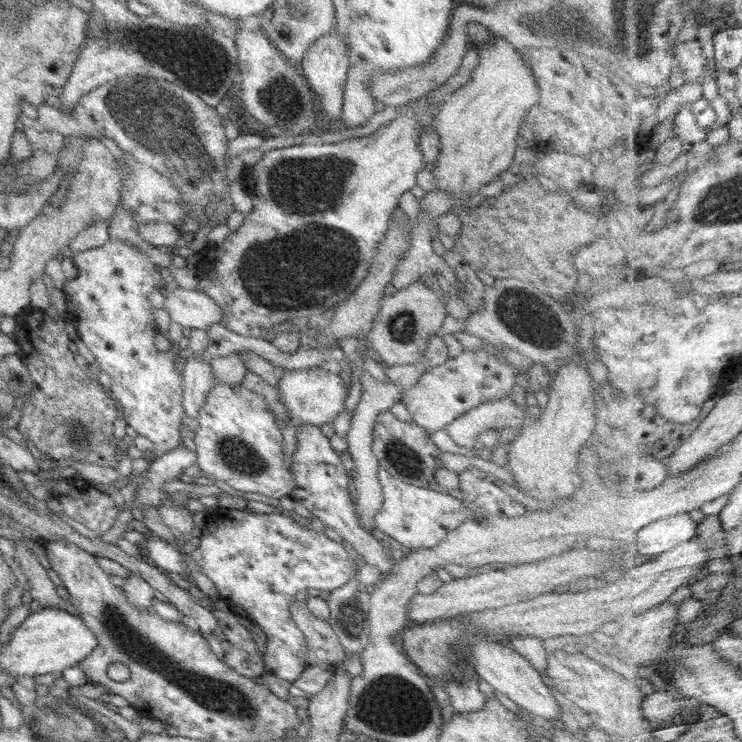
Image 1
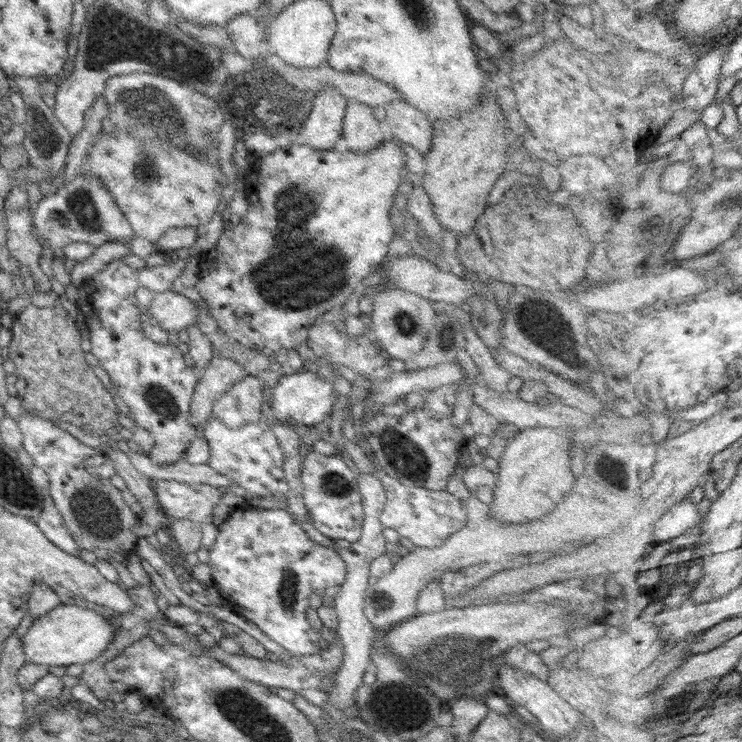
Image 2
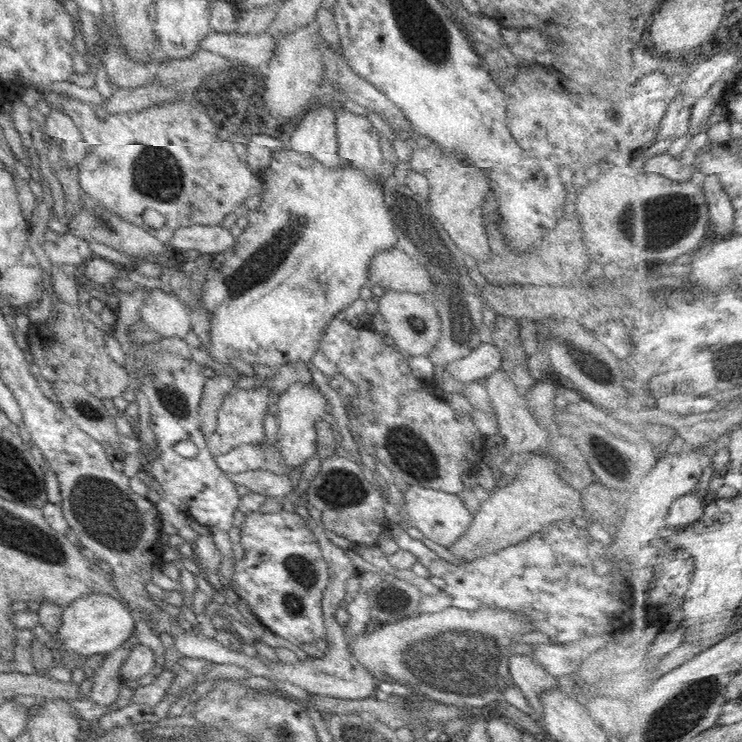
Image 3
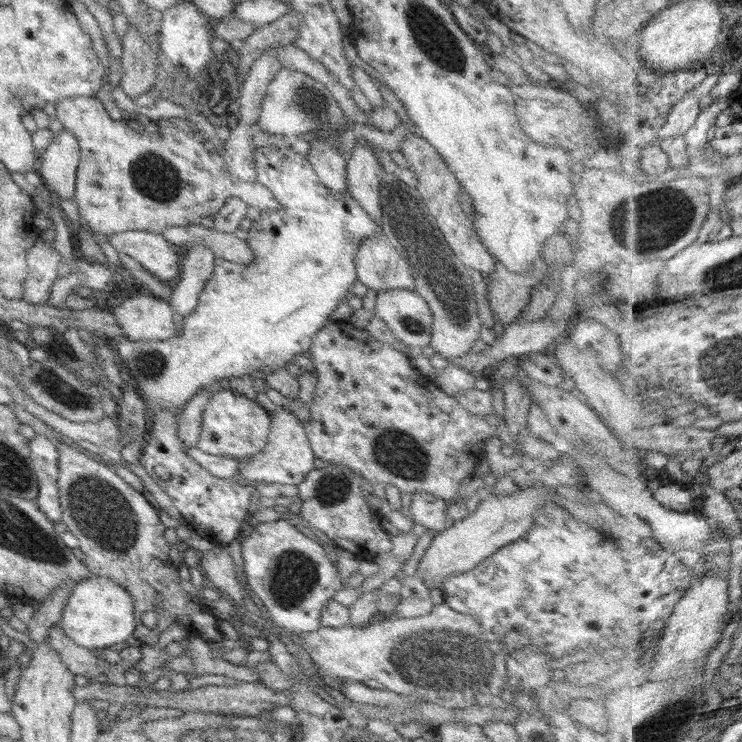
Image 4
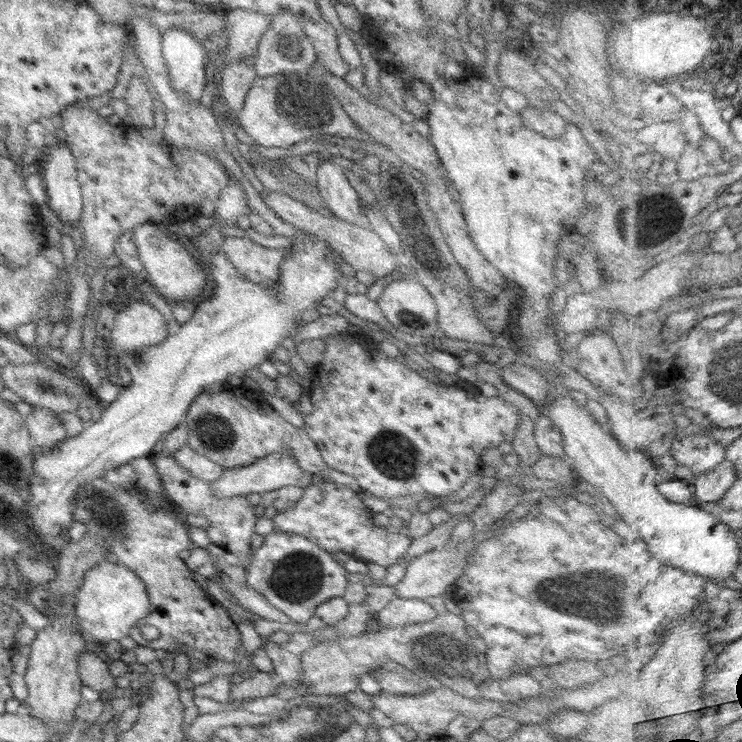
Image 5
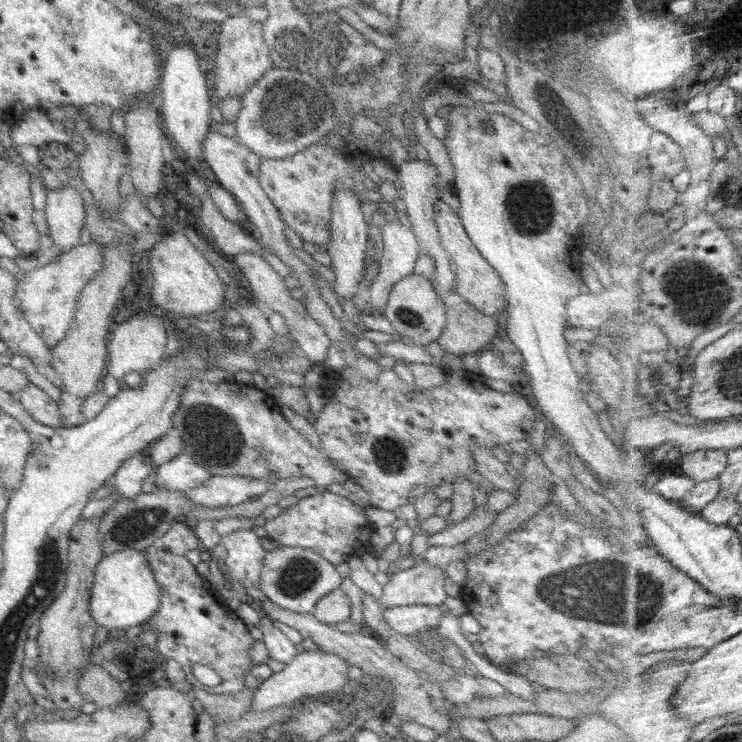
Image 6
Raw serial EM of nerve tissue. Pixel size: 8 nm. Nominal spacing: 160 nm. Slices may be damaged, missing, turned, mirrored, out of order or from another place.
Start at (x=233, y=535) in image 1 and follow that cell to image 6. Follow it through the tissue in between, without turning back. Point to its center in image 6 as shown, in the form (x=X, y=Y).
(x=294, y=578)

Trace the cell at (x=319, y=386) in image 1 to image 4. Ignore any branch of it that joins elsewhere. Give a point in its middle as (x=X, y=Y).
(x=286, y=459)

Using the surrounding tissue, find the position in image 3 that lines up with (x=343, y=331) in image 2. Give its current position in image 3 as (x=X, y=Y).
(x=350, y=331)

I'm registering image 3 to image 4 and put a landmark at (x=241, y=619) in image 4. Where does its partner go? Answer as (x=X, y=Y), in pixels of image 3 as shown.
(x=248, y=619)

